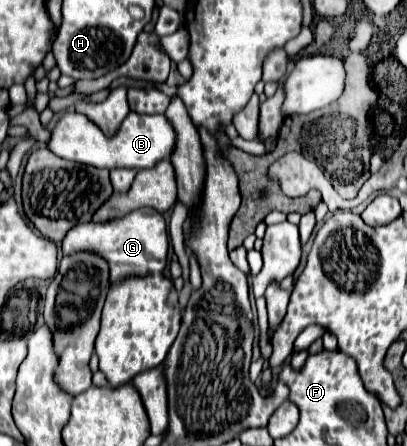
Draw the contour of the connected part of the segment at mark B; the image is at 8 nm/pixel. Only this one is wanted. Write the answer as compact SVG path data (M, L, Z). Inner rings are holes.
M66 112L60 116L56 128L52 130L52 138L48 142L48 148L58 154L60 158L90 164L98 168L150 168L156 166L156 162L169 159L174 148L176 148L176 132L174 126L168 122L164 114L136 114L130 112L124 120L122 128L116 136L106 138L102 130L88 120L84 114L78 112Z

